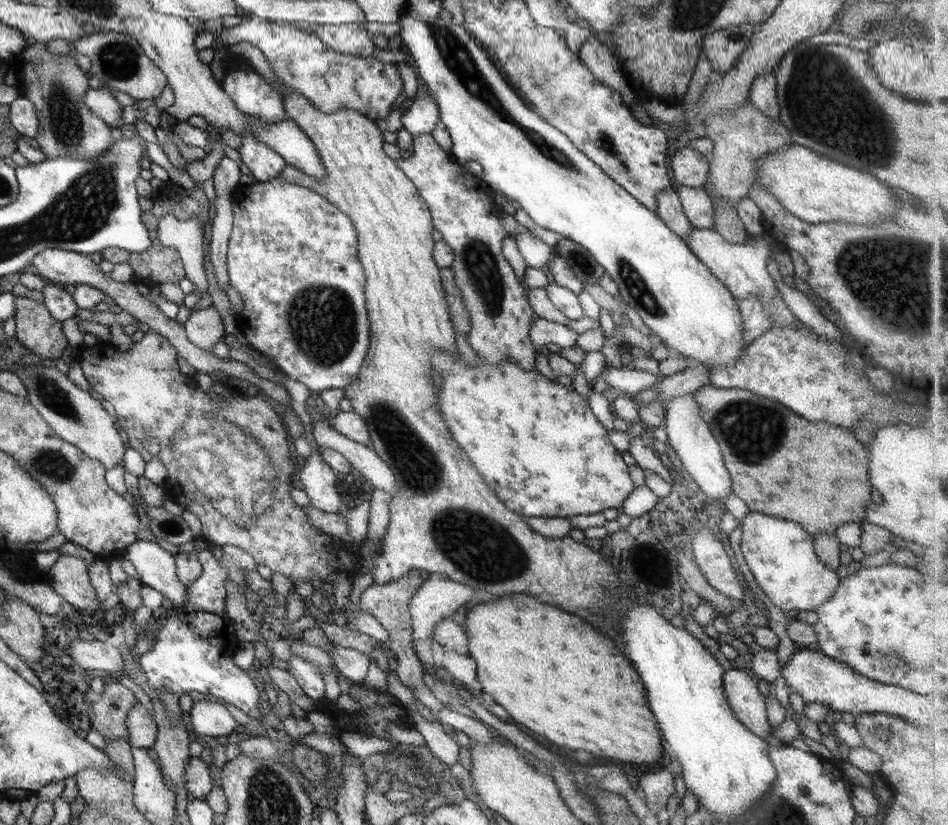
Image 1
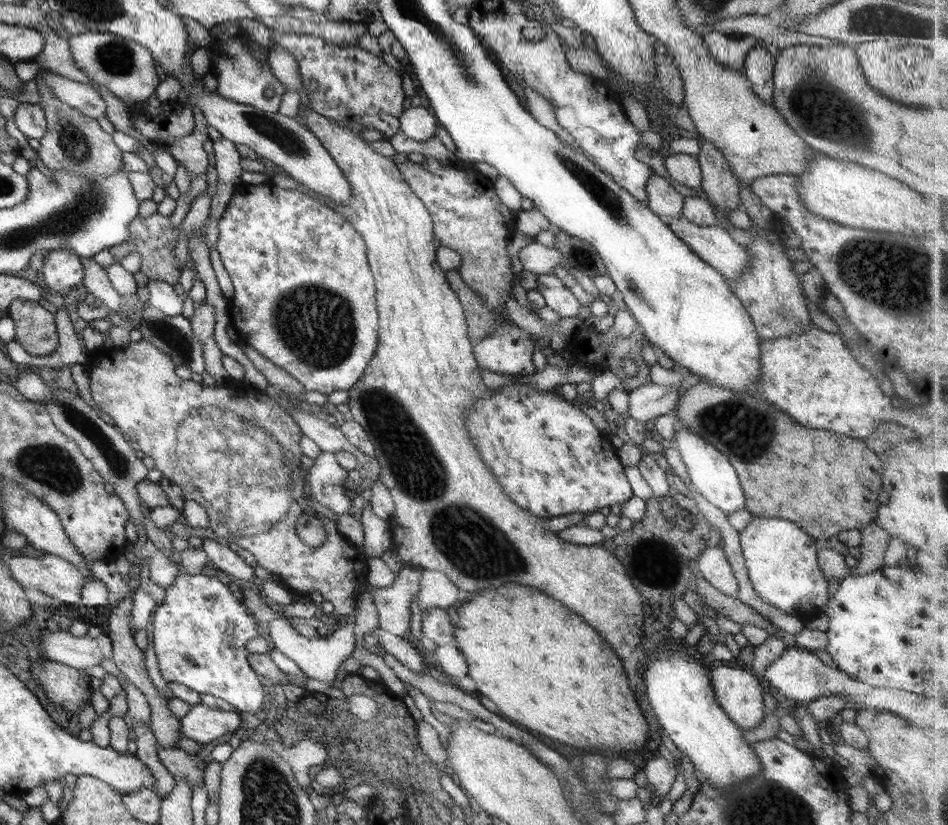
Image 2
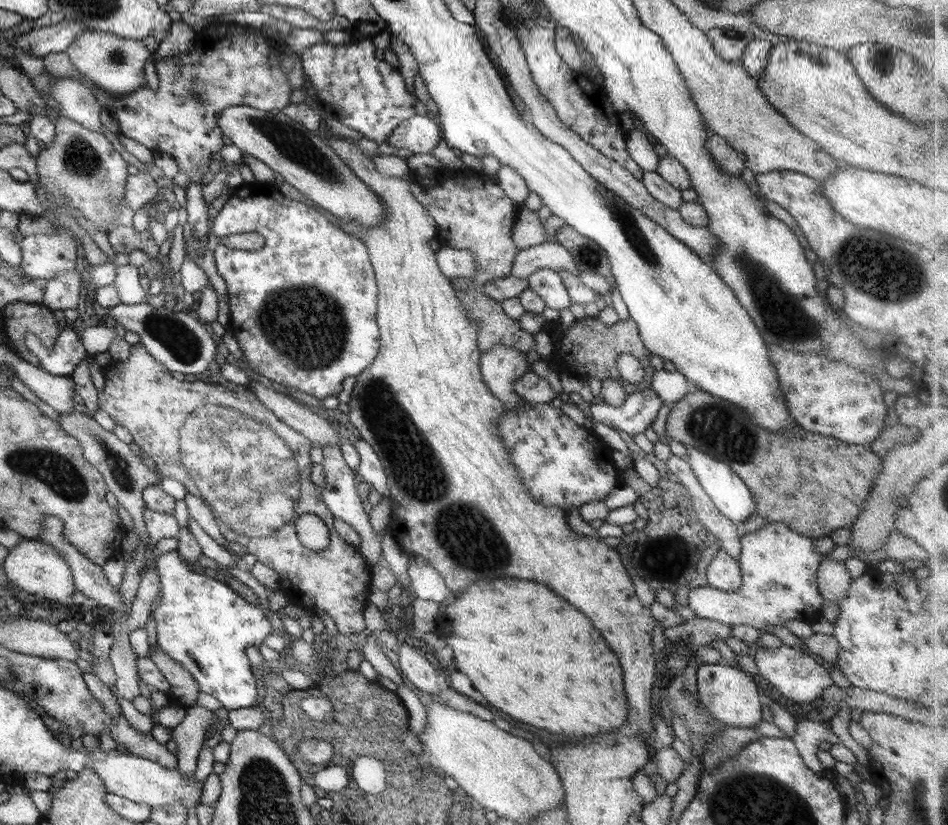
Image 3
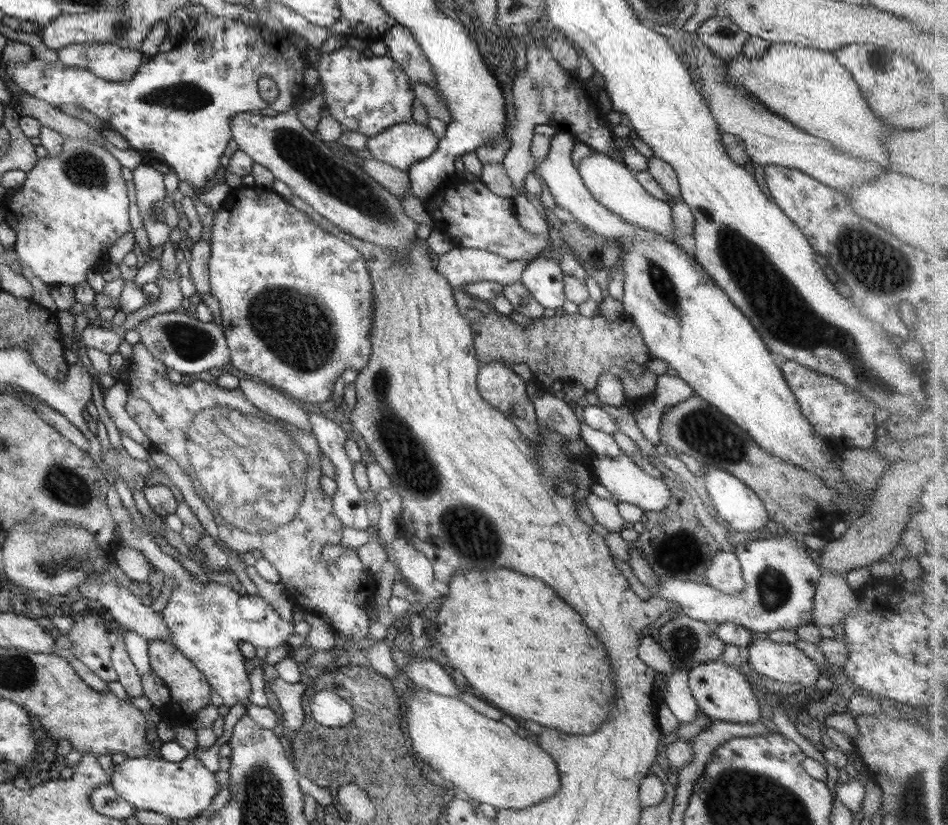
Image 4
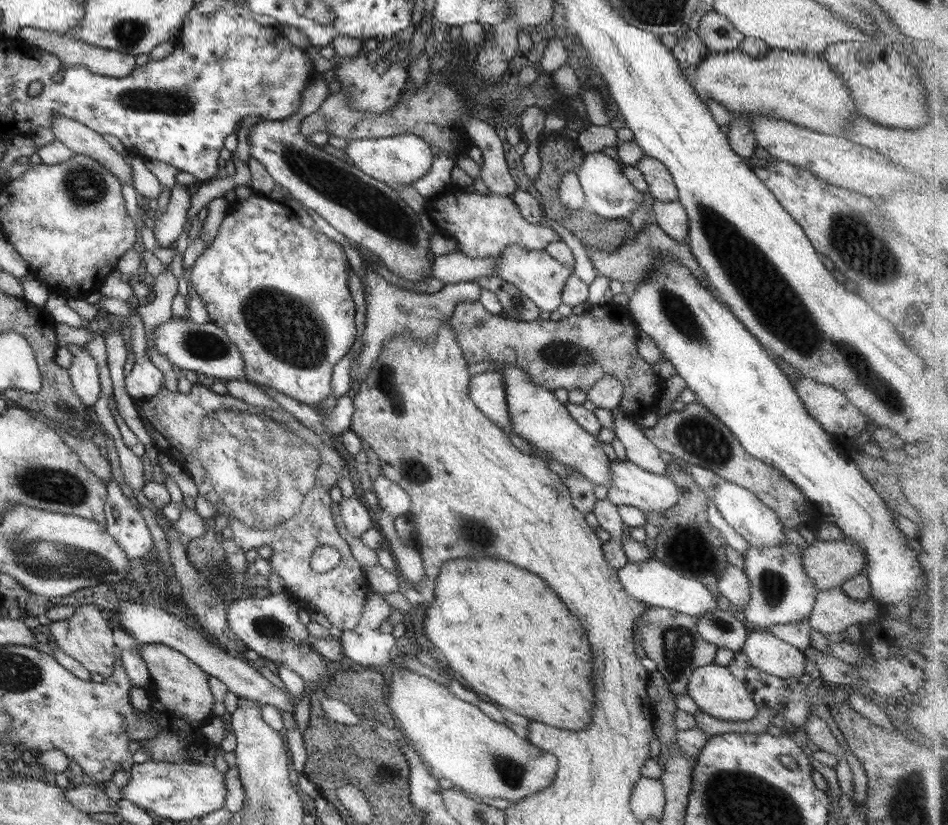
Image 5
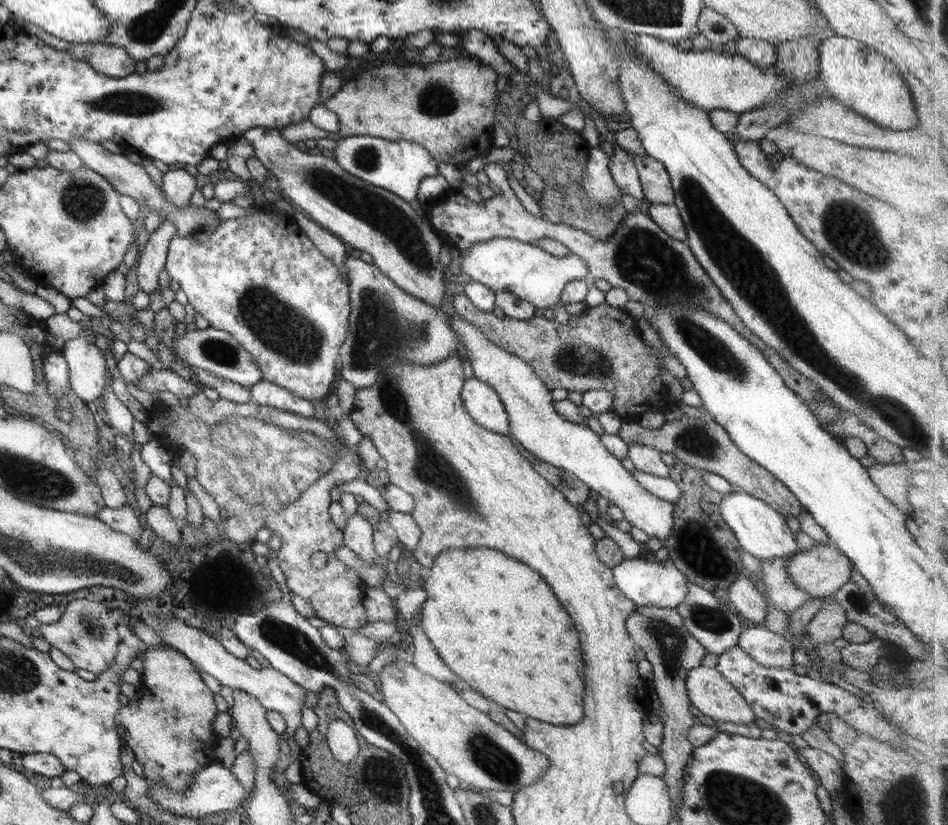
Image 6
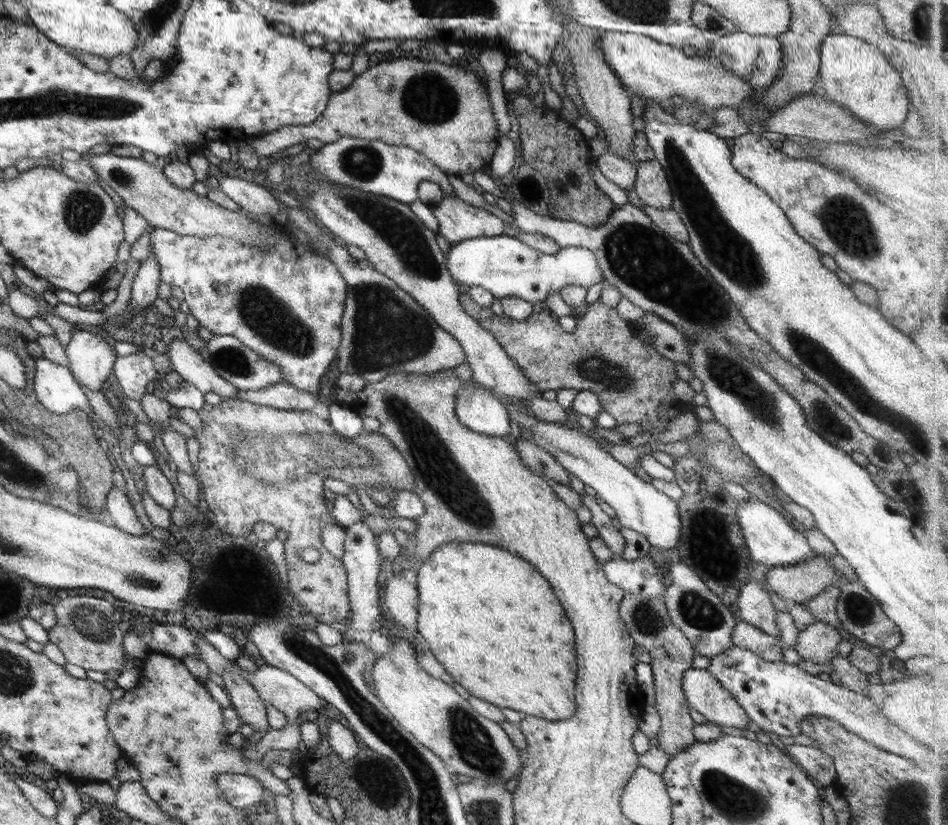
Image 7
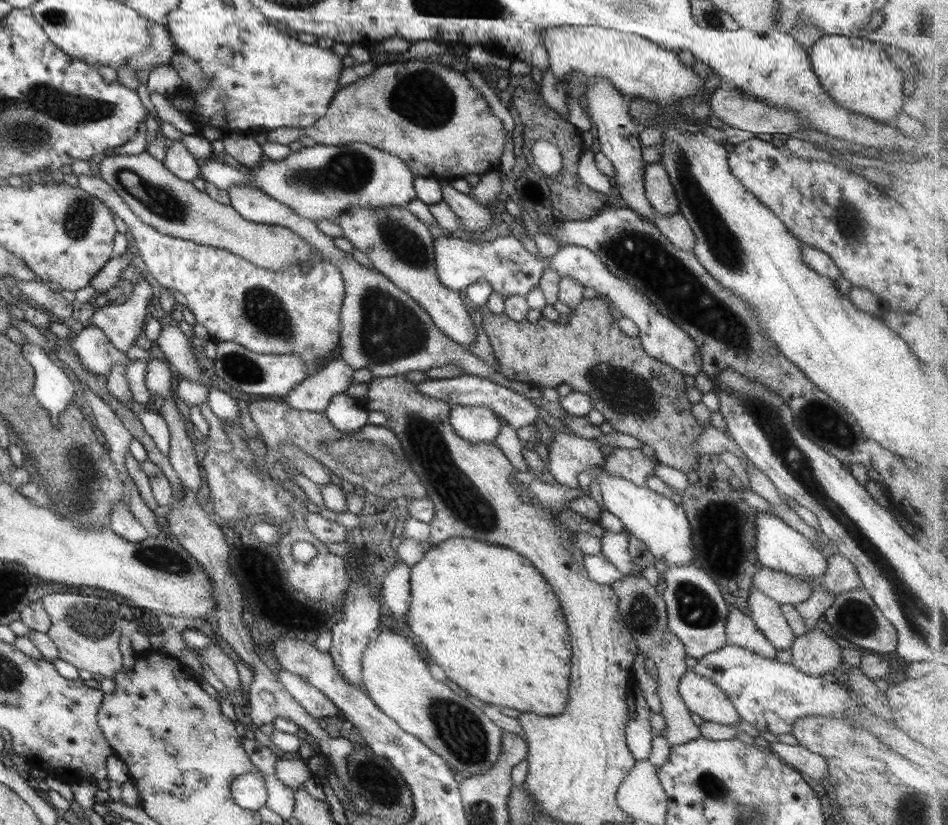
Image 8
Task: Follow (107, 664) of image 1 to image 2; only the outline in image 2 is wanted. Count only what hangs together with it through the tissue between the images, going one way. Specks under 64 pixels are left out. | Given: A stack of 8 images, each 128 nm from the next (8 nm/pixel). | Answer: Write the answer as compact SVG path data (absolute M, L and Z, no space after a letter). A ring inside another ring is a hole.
M68 631L48 632L49 634L39 636L39 651L43 651L48 660L71 666L81 672L84 668L99 665L103 660L103 653L92 637L75 637Z

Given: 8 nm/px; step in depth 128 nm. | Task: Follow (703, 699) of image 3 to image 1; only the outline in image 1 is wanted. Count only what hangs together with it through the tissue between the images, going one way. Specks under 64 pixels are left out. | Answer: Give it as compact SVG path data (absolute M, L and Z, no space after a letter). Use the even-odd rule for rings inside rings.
M728 669L721 676L721 684L725 700L737 721L760 739L773 741L764 697L759 693L756 681L743 671Z

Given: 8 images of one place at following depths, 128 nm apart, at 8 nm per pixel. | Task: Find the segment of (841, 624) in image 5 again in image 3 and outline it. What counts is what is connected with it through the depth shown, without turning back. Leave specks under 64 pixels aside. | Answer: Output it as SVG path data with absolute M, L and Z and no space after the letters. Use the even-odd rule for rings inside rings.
M821 559L816 573L816 584L823 601L830 600L839 604L841 597L847 595L850 582L850 576L842 561Z

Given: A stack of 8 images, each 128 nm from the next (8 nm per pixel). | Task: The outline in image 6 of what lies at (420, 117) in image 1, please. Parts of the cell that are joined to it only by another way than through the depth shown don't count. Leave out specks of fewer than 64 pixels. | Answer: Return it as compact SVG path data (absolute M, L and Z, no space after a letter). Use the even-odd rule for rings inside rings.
M346 136L335 141L333 161L348 172L372 184L374 187L391 191L395 196L405 202L416 200L417 189L421 179L437 175L437 161L417 143L409 140L388 141L381 137L372 136Z

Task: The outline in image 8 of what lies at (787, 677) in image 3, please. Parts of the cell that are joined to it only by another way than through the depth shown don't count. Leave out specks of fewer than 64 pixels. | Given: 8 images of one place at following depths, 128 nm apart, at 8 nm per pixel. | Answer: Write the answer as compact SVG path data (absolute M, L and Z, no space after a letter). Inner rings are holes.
M728 606L724 632L726 644L740 646L763 658L775 658L773 645L761 634L753 620L737 608Z

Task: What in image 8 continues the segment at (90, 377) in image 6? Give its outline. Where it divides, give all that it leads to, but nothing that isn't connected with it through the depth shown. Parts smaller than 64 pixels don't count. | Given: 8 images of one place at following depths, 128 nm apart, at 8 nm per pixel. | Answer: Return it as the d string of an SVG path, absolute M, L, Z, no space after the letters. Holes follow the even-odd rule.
M88 323L70 342L79 364L89 374L107 375L113 364L129 362L125 353L115 349L103 334L103 330L95 324Z

